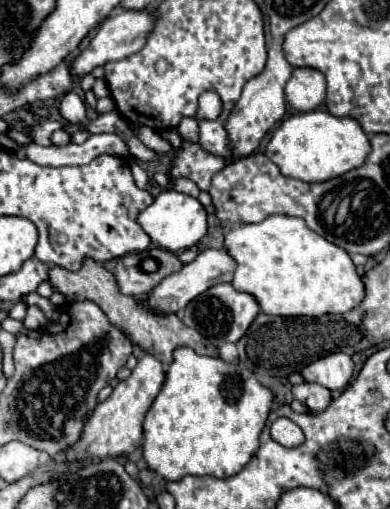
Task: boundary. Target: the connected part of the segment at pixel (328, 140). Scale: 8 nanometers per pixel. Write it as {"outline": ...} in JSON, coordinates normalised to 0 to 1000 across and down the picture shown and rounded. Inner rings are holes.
{"outline":[[[831,216],[754,224],[728,236],[697,263],[682,306],[718,330],[728,346],[779,358],[836,358],[928,326],[949,303],[944,263],[908,232],[862,232]]]}

